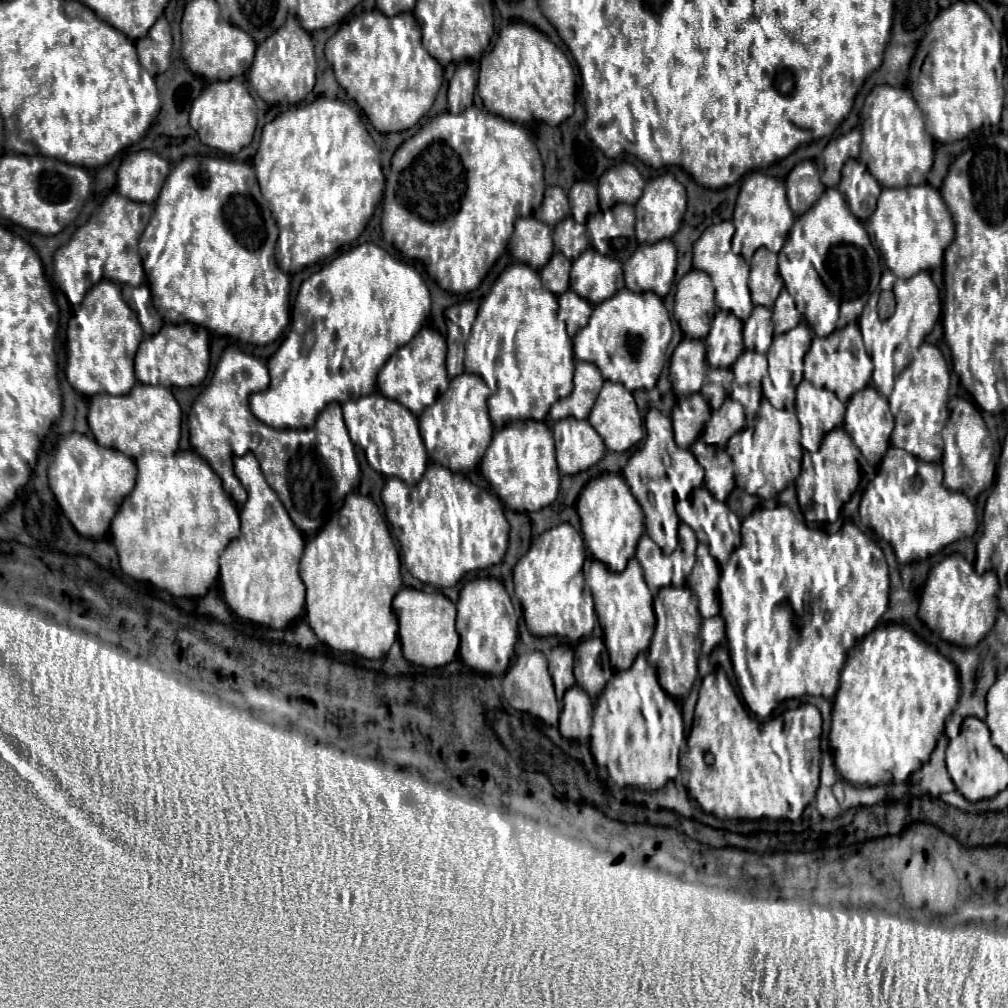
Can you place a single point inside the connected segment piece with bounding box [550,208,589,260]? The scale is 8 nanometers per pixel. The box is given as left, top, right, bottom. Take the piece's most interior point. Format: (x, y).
(574, 233)

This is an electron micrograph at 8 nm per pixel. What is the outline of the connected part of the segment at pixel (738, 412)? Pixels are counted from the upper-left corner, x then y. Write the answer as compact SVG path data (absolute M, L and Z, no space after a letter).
M726 398L722 408L712 412L712 418L708 420L702 434L702 440L706 444L714 444L724 448L730 436L740 432L744 428L744 408L740 402Z

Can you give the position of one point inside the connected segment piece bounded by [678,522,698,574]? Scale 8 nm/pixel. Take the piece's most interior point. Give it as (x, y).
(686, 535)

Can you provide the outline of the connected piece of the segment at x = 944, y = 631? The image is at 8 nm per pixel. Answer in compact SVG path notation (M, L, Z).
M952 554L936 564L924 584L918 616L946 642L956 646L976 646L992 630L998 614L998 580L994 572L976 574L962 554Z

